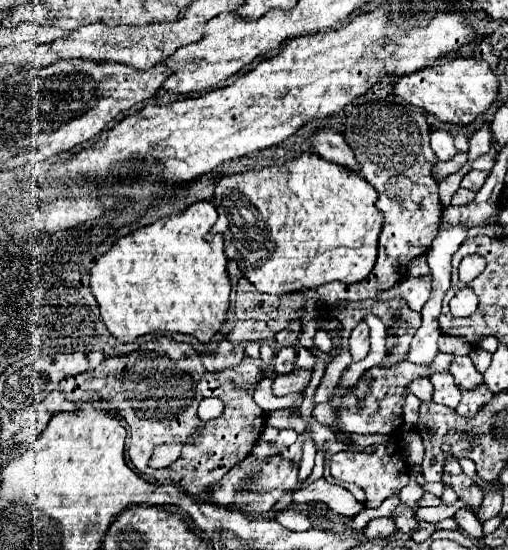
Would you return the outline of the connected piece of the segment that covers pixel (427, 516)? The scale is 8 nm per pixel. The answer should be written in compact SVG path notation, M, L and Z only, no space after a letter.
M458 499L450 505L443 504L438 507L421 507L421 509L415 513L415 519L417 519L417 521L438 523L447 518L452 518L455 513L463 507L469 507L469 505L461 499Z

